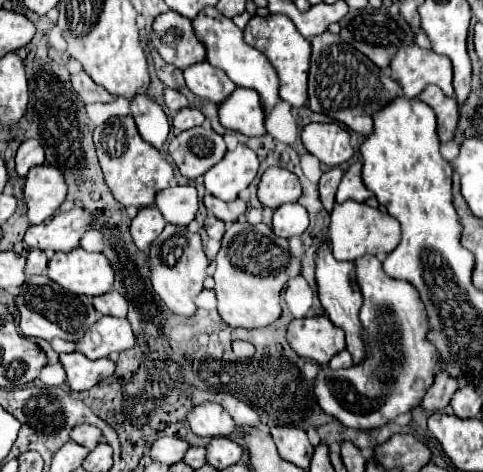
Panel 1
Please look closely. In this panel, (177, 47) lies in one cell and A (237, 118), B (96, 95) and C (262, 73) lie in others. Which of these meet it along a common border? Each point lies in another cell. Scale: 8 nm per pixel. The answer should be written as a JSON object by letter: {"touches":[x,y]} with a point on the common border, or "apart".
{"A":"apart","B":"apart","C":{"touches":[198,39]}}

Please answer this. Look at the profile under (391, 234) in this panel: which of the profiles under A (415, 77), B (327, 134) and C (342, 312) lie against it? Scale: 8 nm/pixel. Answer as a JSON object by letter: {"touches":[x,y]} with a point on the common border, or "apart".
{"A":"apart","B":"apart","C":{"touches":[335,257]}}

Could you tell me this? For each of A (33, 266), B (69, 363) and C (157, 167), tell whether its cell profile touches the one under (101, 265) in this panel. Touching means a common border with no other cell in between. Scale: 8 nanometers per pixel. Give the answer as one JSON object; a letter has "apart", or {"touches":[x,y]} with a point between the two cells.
{"A":{"touches":[46,264]},"B":"apart","C":"apart"}

